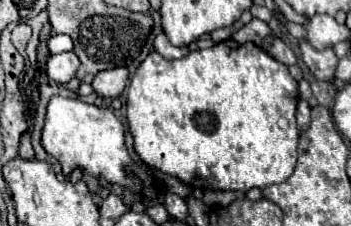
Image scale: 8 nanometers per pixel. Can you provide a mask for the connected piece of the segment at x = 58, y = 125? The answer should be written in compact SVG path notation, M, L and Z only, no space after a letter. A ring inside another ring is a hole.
M59 95L51 97L49 101L47 119L43 127L43 147L61 163L63 173L69 175L73 169L81 169L89 175L103 175L109 183L127 187L133 193L141 193L145 187L153 187L155 179L147 169L137 167L131 161L123 135L125 127L111 109L103 109L97 105L83 103L81 99L67 99ZM131 173L135 173L135 179L131 177Z

